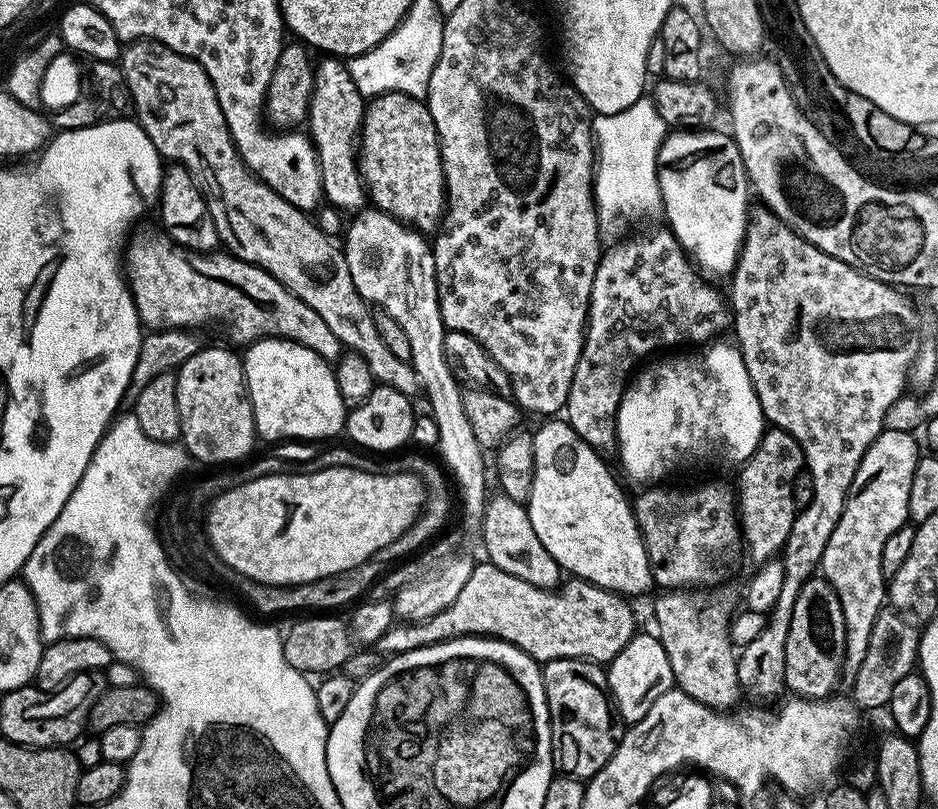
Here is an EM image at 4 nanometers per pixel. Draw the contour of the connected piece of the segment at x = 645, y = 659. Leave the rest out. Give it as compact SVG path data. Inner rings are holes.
M644 630L637 631L636 635L618 650L614 659L607 661L606 671L608 674L608 694L611 696L620 719L625 725L631 726L637 724L646 714L650 714L650 706L662 698L674 687L676 679L674 678L673 664L668 657L668 651L662 646L659 635L652 636Z

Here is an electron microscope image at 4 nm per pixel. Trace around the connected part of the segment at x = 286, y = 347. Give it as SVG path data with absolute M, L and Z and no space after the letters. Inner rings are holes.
M269 338L266 340L257 340L247 345L243 353L244 362L244 380L248 383L248 401L252 403L252 413L256 419L256 434L261 441L263 440L324 440L327 436L336 436L345 431L346 428L346 409L342 402L342 394L338 394L338 382L333 365L327 360L323 360L314 350L306 346L296 344L292 340L283 338Z

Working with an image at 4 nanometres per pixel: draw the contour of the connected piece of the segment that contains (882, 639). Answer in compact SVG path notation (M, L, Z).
M888 606L881 608L874 622L874 630L870 630L870 646L866 650L866 658L862 658L862 666L858 666L855 676L850 680L850 696L857 708L887 709L895 684L917 667L920 632L915 626L917 627L905 613L897 612Z

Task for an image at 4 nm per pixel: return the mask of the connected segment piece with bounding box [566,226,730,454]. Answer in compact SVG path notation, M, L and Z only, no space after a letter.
M661 226L652 228L641 236L631 236L613 243L616 245L601 255L600 265L596 267L594 286L588 303L584 345L578 358L578 366L574 370L574 378L570 382L566 405L568 425L576 431L576 435L581 436L591 448L601 454L608 454L608 451L616 448L618 406L630 373L641 363L640 356L651 357L656 354L651 352L656 352L659 348L676 350L679 349L676 348L679 344L704 346L715 341L719 332L724 332L727 328L729 331L730 328L729 301L725 297L723 300L719 290L707 284L709 281L701 275L688 253L680 247L671 230Z

